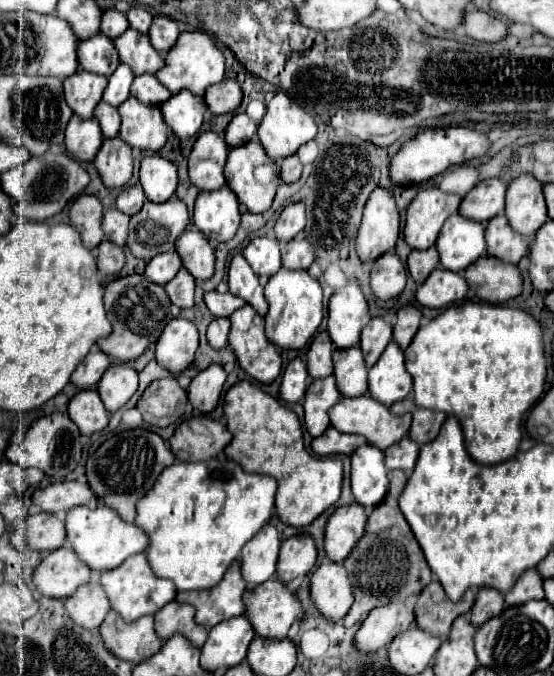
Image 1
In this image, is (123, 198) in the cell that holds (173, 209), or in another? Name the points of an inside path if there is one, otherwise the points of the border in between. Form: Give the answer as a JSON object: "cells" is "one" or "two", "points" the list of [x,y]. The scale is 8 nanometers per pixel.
{"cells":"two","points":[[131,217],[135,216],[137,212],[141,211],[141,208],[143,208],[146,201]]}

